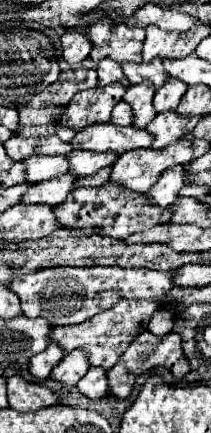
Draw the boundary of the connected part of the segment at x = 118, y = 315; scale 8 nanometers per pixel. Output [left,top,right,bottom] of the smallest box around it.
[51,297,159,369]

